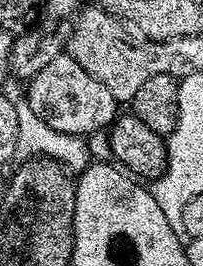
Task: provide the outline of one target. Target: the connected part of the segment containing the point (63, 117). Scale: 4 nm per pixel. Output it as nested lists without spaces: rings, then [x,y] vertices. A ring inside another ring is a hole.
[[[67,53],[54,54],[43,69],[28,80],[27,87],[27,102],[35,117],[45,121],[51,129],[59,129],[59,133],[89,137],[92,131],[104,132],[119,114],[117,99]]]

